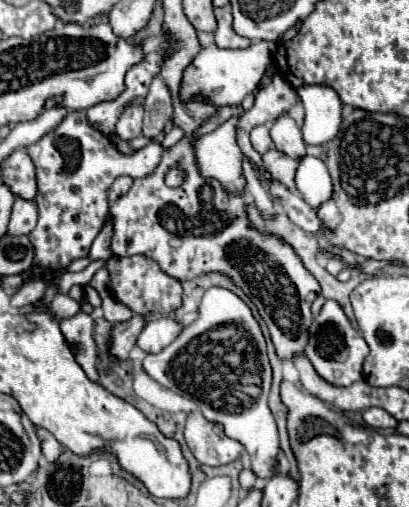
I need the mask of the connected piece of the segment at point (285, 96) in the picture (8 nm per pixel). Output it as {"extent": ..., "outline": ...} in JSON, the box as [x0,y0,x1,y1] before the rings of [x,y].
{"extent":[238,74,298,132],"outline":[[[276,74],[266,88],[258,90],[254,106],[248,112],[244,112],[244,116],[238,120],[238,130],[250,132],[254,126],[270,122],[268,118],[280,118],[296,102],[298,102],[296,88],[292,88],[280,74]]]}

